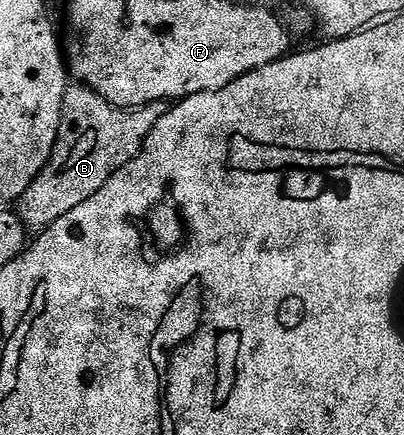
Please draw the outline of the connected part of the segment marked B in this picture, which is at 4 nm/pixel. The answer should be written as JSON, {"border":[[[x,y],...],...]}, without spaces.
{"border":[[[69,86],[62,101],[62,121],[48,164],[18,200],[20,218],[29,228],[43,229],[58,221],[58,217],[66,217],[70,209],[78,209],[82,201],[94,197],[115,171],[139,153],[150,129],[158,125],[168,109],[169,104],[164,101],[147,103],[139,109],[115,107],[86,86]]]}

